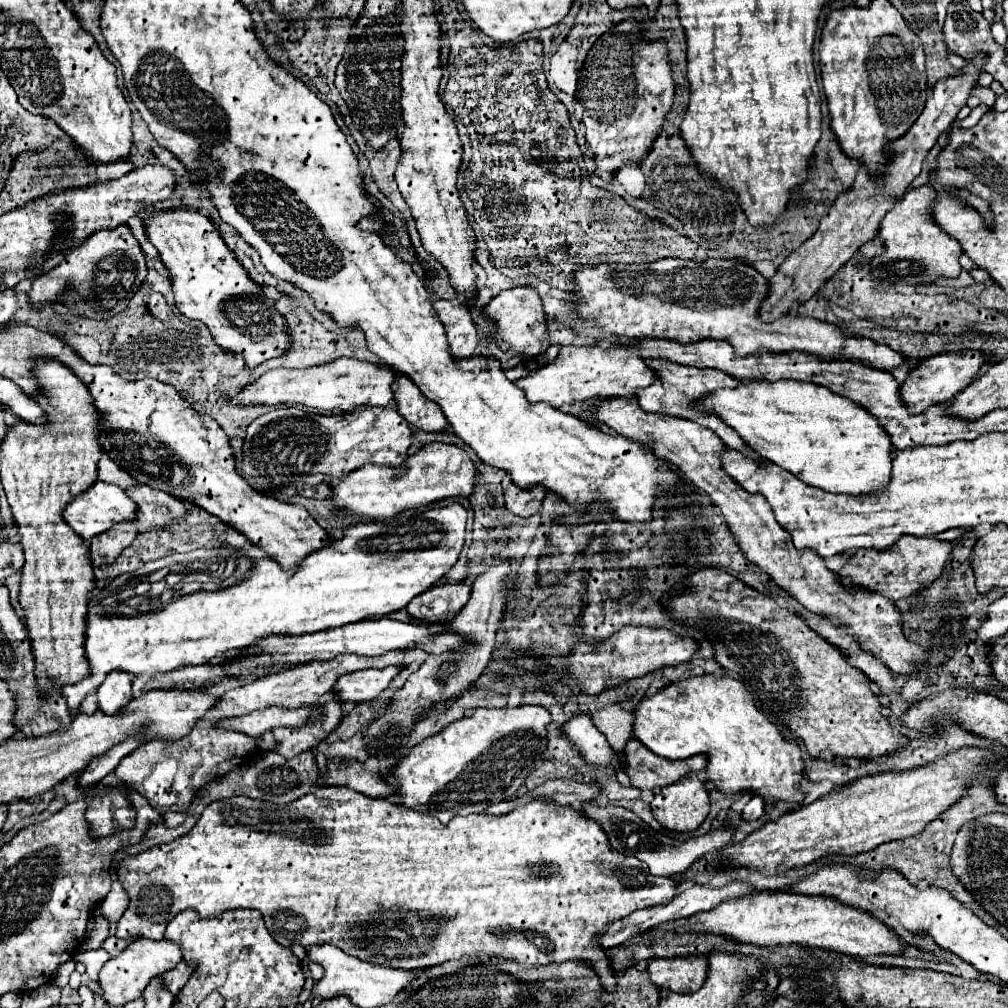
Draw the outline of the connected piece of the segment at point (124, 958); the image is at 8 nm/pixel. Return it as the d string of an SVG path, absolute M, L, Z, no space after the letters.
M139 939L135 943L131 943L125 951L121 951L117 957L109 959L101 973L99 973L99 987L101 987L101 997L107 1005L117 1005L123 1007L131 1001L135 1001L137 997L143 997L145 987L153 981L153 977L159 977L167 971L171 971L179 961L181 961L181 947L177 947L177 943L161 939L161 941L151 941L151 939Z

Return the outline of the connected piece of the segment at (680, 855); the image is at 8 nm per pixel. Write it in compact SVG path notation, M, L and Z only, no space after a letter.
M589 801L581 803L579 807L579 813L581 815L589 815L587 819L593 819L593 821L599 821L599 825L603 827L603 831L607 833L611 845L623 853L623 855L631 855L631 857L637 857L641 861L645 861L651 869L653 875L667 875L667 877L673 877L677 873L683 873L685 869L691 867L691 863L695 859L699 859L701 855L705 853L713 853L713 851L719 851L723 849L729 841L731 841L731 835L733 835L733 829L727 829L727 827L721 827L717 831L709 831L707 835L701 835L701 837L691 837L687 841L681 841L681 839L675 839L675 837L667 837L667 835L661 835L659 831L653 831L645 821L641 821L633 811L625 809L625 807L617 807L617 805L593 805Z

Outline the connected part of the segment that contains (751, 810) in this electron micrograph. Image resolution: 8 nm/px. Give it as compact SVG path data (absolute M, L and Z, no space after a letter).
M755 795L755 797L745 805L741 817L743 817L743 821L753 821L753 819L761 819L763 813L765 813L765 803L763 803L761 797Z

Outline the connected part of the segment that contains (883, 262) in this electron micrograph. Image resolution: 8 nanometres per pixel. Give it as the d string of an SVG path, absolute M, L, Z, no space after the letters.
M931 185L919 189L909 189L907 195L889 211L881 223L879 237L885 243L883 255L871 261L871 271L879 281L905 281L909 285L933 283L939 277L959 277L961 265L959 257L963 255L961 243L949 237L933 219L931 209L937 191Z

